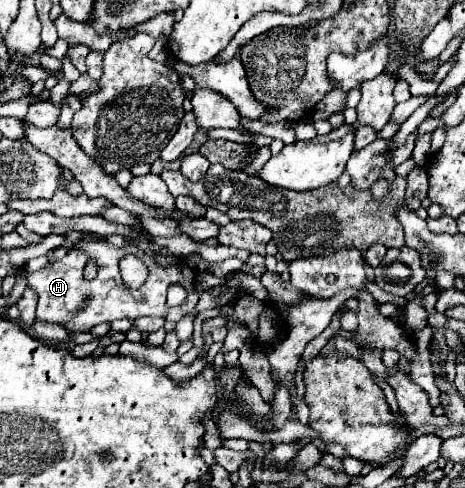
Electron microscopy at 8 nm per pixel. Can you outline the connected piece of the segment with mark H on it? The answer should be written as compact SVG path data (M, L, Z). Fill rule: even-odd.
M83 240L77 248L69 250L65 254L65 258L51 262L37 272L31 272L29 268L25 268L25 274L27 274L27 278L25 278L27 286L37 294L37 320L63 324L69 332L89 332L95 324L113 322L119 318L135 320L141 316L161 316L161 318L169 320L169 316L173 316L177 312L181 312L181 318L183 318L183 316L195 312L195 306L199 302L199 292L195 288L195 278L197 278L195 270L185 266L183 260L173 260L169 266L161 266L155 258L151 258L149 254L145 254L143 250L139 250L133 244L129 244L125 248L115 248L107 240L95 240L95 242ZM125 254L139 256L149 268L149 278L139 290L127 288L121 280L117 262ZM89 258L95 258L99 264L97 278L91 282L83 280L83 266ZM173 282L179 282L187 288L187 300L179 310L177 308L171 310L165 304L167 286Z

